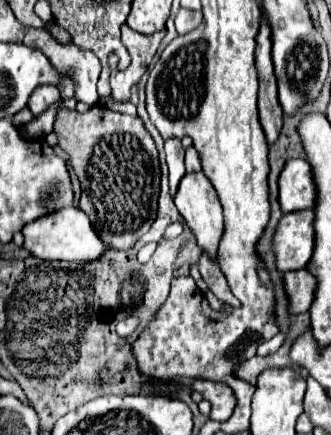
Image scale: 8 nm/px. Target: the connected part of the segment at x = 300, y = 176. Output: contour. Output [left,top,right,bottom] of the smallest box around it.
[277,159,315,213]

